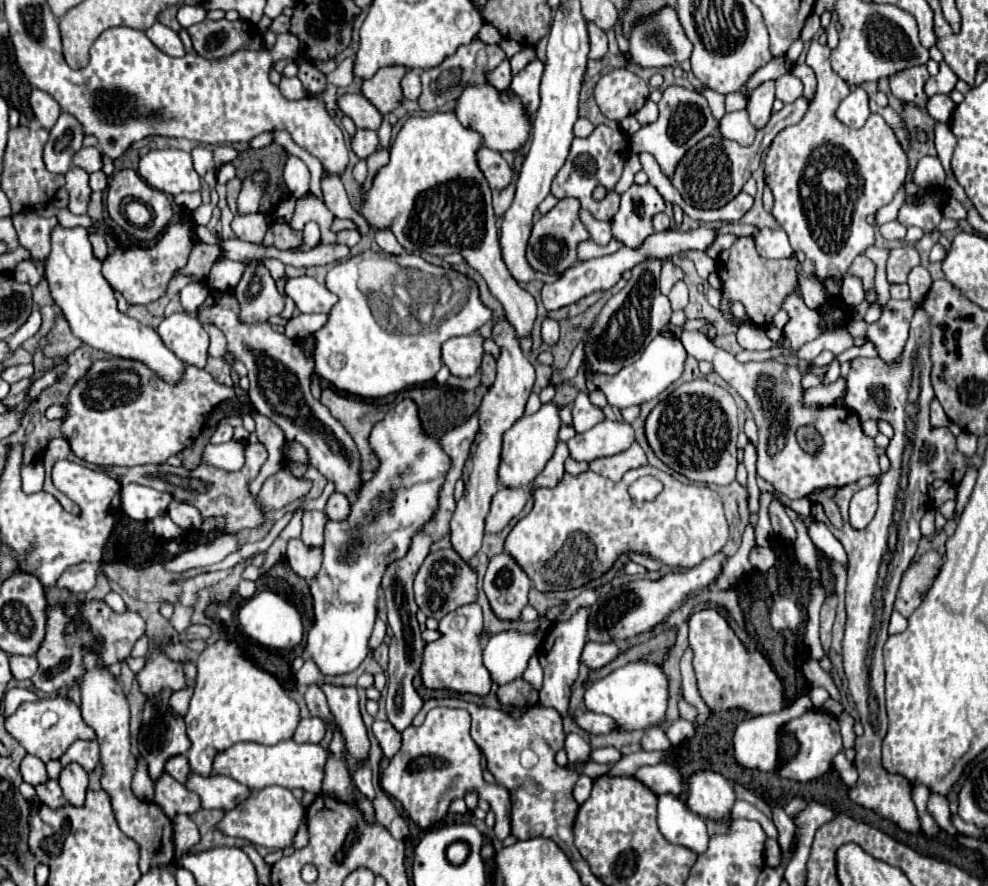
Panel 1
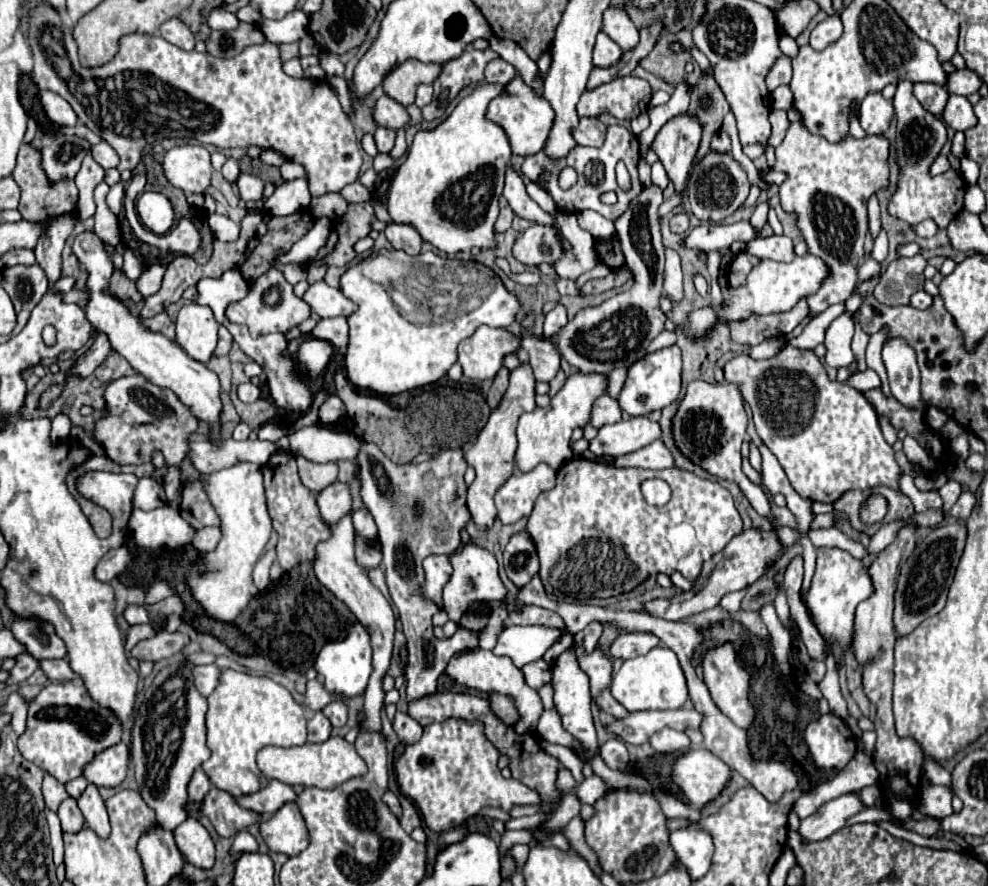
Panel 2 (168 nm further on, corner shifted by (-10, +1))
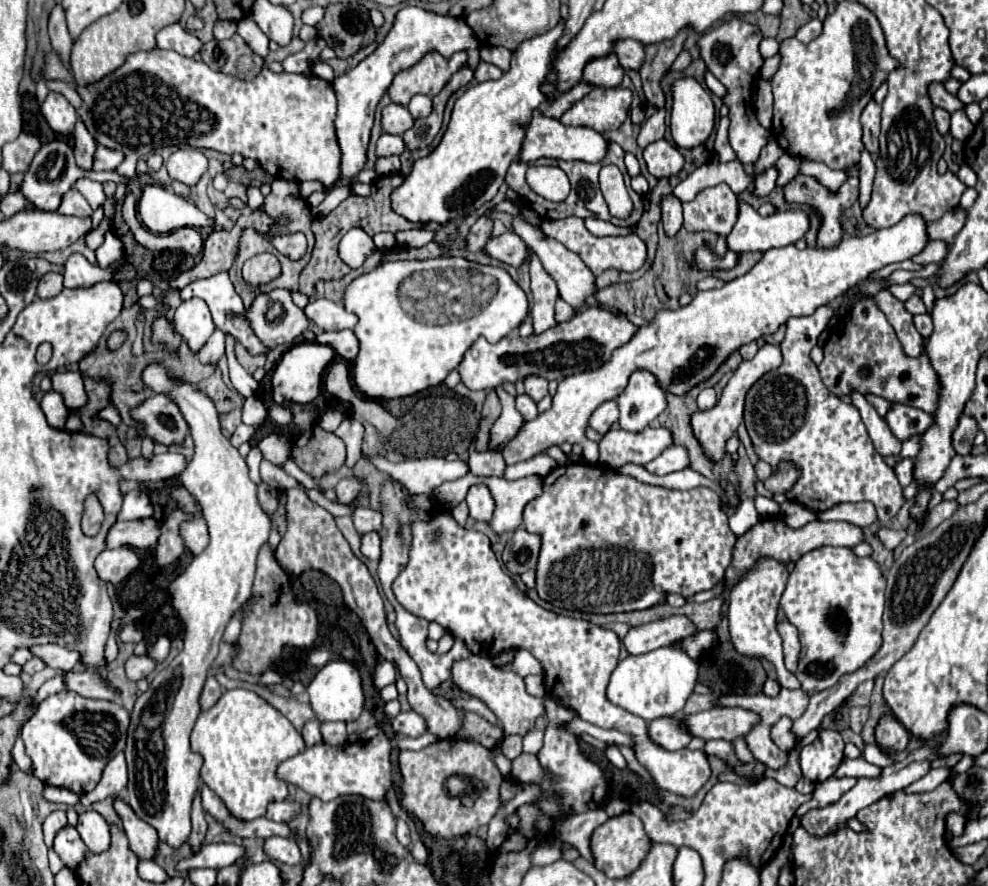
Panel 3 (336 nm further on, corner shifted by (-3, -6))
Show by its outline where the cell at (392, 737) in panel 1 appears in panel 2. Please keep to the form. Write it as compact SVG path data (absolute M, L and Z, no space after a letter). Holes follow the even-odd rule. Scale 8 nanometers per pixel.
M403 712L395 714L393 728L395 728L395 734L399 736L399 740L403 744L417 742L421 738L421 734L423 734L423 726L415 718L411 718L409 714L403 714Z

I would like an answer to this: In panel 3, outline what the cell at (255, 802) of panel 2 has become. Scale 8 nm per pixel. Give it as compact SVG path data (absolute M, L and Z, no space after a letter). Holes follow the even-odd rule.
M272 801L266 809L266 817L272 821L288 821L296 811L300 809L298 803L290 803L290 801Z

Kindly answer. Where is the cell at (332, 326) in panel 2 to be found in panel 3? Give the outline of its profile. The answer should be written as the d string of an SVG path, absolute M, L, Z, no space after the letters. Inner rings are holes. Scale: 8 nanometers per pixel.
M322 331L316 335L316 343L330 345L346 361L352 361L358 355L358 339L352 331Z

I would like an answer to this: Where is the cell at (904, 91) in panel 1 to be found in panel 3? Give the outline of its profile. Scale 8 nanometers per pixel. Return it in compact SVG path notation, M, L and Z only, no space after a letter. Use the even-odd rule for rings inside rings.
M934 107L934 121L936 121L936 127L938 131L944 135L948 133L948 121L950 121L950 113L946 109L940 109L940 107Z

